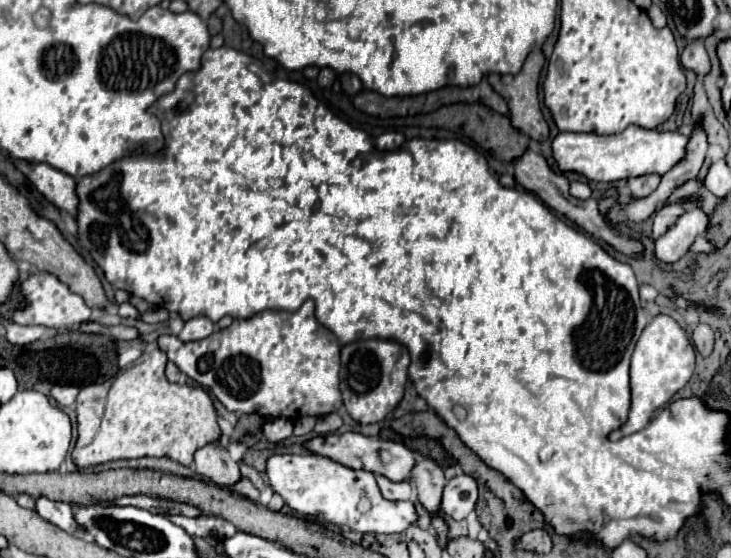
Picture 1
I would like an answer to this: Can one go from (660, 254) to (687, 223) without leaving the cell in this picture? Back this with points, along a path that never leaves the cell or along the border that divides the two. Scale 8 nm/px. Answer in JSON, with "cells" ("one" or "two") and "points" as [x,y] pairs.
{"cells":"one","points":[[672,241]]}

